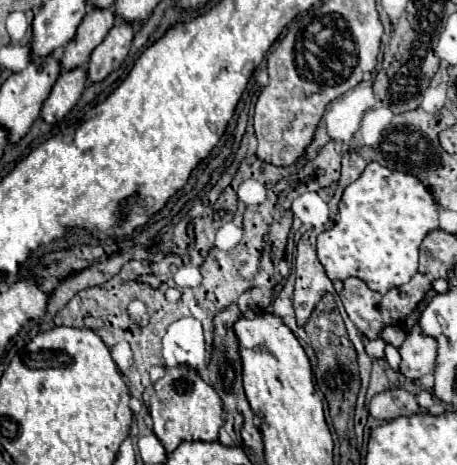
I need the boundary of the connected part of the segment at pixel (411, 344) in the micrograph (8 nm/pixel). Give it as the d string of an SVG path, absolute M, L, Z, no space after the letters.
M418 324L406 332L406 340L398 348L398 352L402 356L400 372L406 378L420 380L426 374L434 374L438 342L432 336L426 336L422 328L418 328Z

